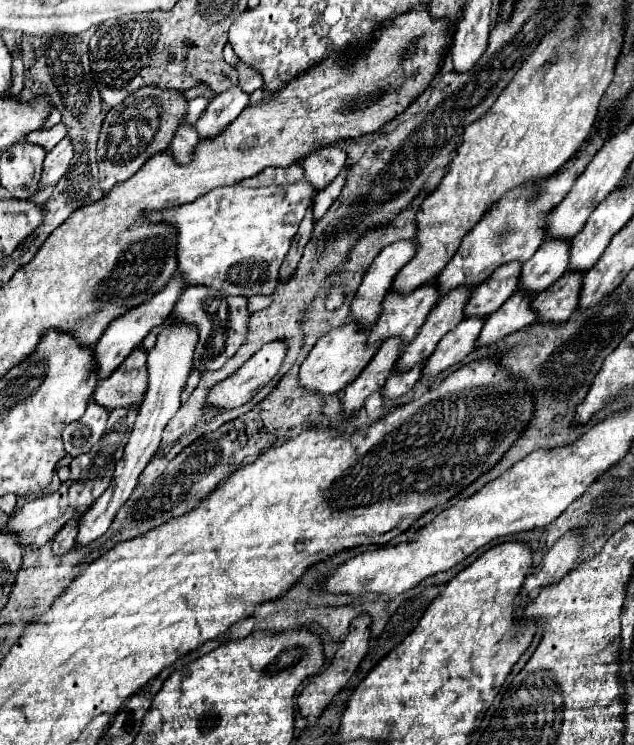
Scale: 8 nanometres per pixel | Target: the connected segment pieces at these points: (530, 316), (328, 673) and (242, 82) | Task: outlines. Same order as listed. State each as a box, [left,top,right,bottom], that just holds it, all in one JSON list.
[[477,293,535,347],[297,615,371,719],[233,61,263,95]]

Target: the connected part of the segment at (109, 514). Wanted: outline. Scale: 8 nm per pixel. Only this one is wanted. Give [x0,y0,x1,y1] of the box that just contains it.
[75,317,199,545]

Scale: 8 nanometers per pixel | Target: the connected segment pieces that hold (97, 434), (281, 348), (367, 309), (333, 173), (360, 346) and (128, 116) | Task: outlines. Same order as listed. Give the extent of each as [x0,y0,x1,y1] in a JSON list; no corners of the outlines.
[[63,401,109,457],[207,341,285,411],[351,239,415,329],[301,145,347,191],[299,323,379,397],[97,85,187,169]]

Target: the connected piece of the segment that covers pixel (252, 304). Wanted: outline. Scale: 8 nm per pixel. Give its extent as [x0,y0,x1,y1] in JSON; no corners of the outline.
[248,295,273,315]

